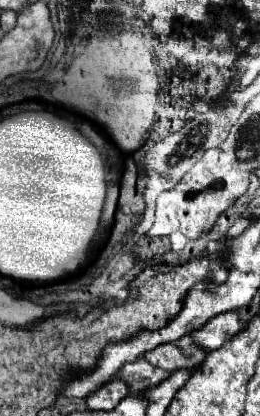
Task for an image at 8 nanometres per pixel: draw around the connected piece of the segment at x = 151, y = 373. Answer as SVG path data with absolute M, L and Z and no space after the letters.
M146 359L126 363L124 369L118 373L118 379L124 379L128 383L130 393L148 391L148 389L156 387L158 383L162 383L168 377L170 377L170 371L162 371L158 367L152 367Z

